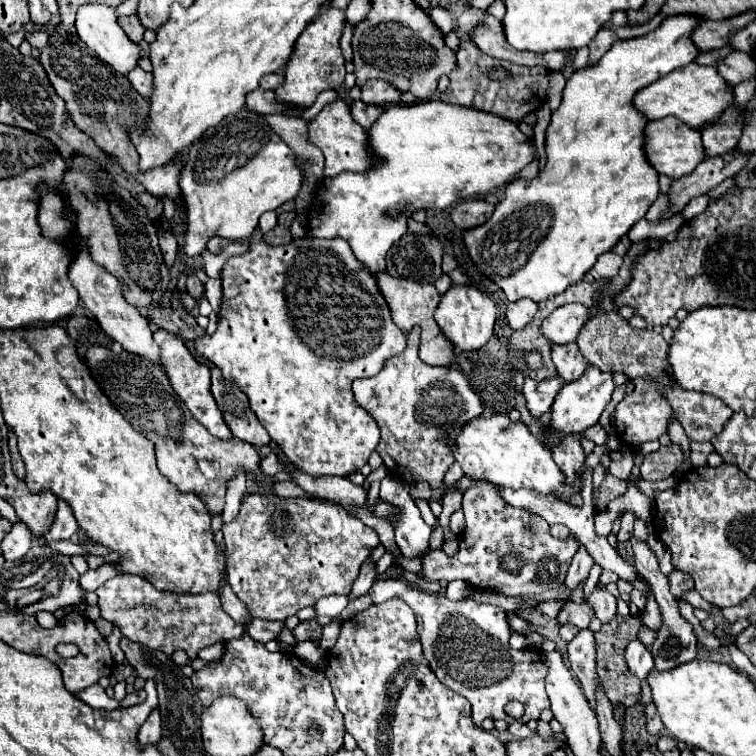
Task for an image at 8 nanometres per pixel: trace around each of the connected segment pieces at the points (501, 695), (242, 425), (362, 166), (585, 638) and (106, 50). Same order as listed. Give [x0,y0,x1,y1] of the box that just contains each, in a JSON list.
[[368,578,550,725],[210,367,270,447],[308,99,378,177],[568,629,598,709],[76,5,140,75]]

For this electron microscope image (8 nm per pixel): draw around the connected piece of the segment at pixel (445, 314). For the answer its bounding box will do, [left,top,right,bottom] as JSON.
[434,285,496,351]

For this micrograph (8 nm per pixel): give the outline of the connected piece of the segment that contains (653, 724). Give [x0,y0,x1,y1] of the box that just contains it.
[644,703,664,735]

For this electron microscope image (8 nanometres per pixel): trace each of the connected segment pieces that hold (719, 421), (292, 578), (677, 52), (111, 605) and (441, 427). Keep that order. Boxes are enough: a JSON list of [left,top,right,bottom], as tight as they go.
[[664,385,732,441],[222,493,378,621],[464,17,704,303],[96,575,244,659],[352,327,484,502]]

